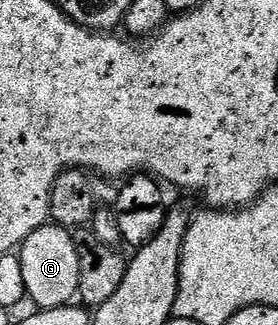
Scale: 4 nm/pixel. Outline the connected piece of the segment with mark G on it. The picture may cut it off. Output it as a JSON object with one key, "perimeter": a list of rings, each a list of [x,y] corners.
{"perimeter":[[[50,222],[44,228],[35,230],[26,238],[19,249],[19,255],[23,262],[23,278],[27,281],[27,297],[34,300],[38,309],[61,308],[64,304],[70,303],[77,296],[79,286],[79,254],[75,250],[70,229],[59,228]]]}

